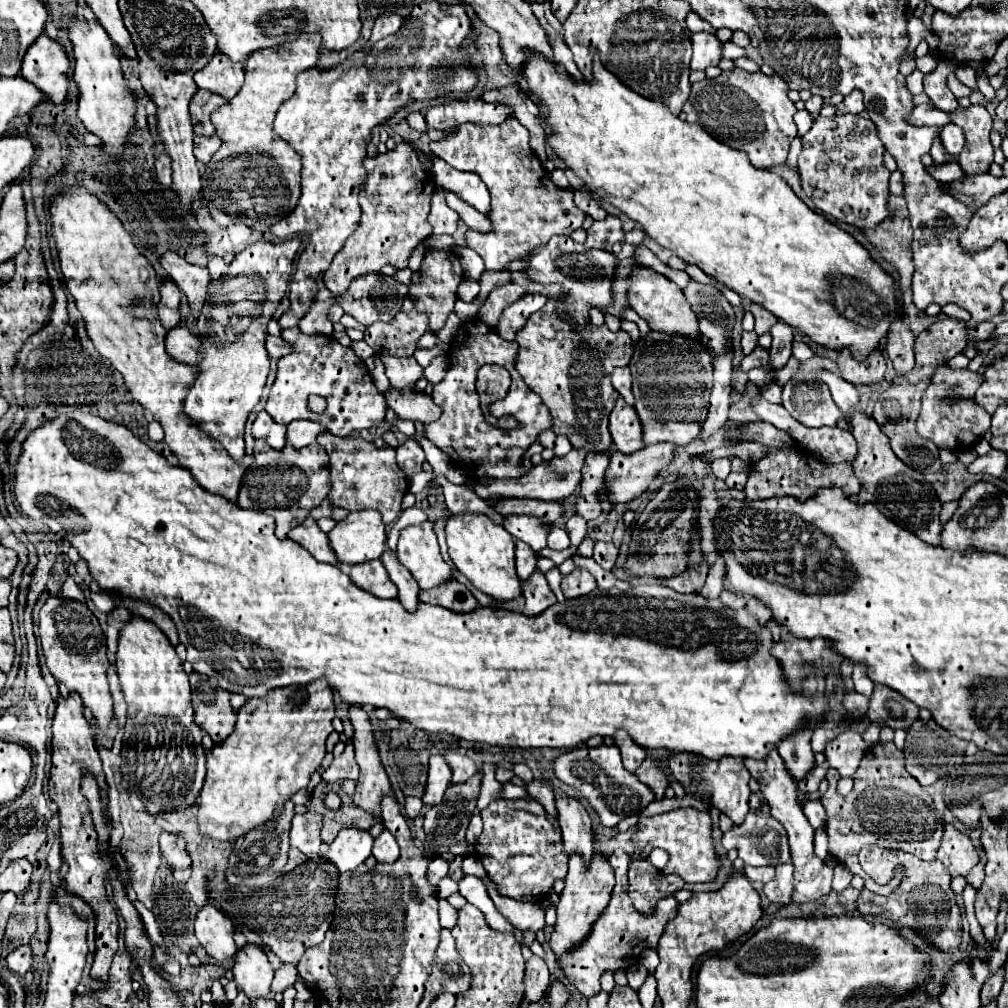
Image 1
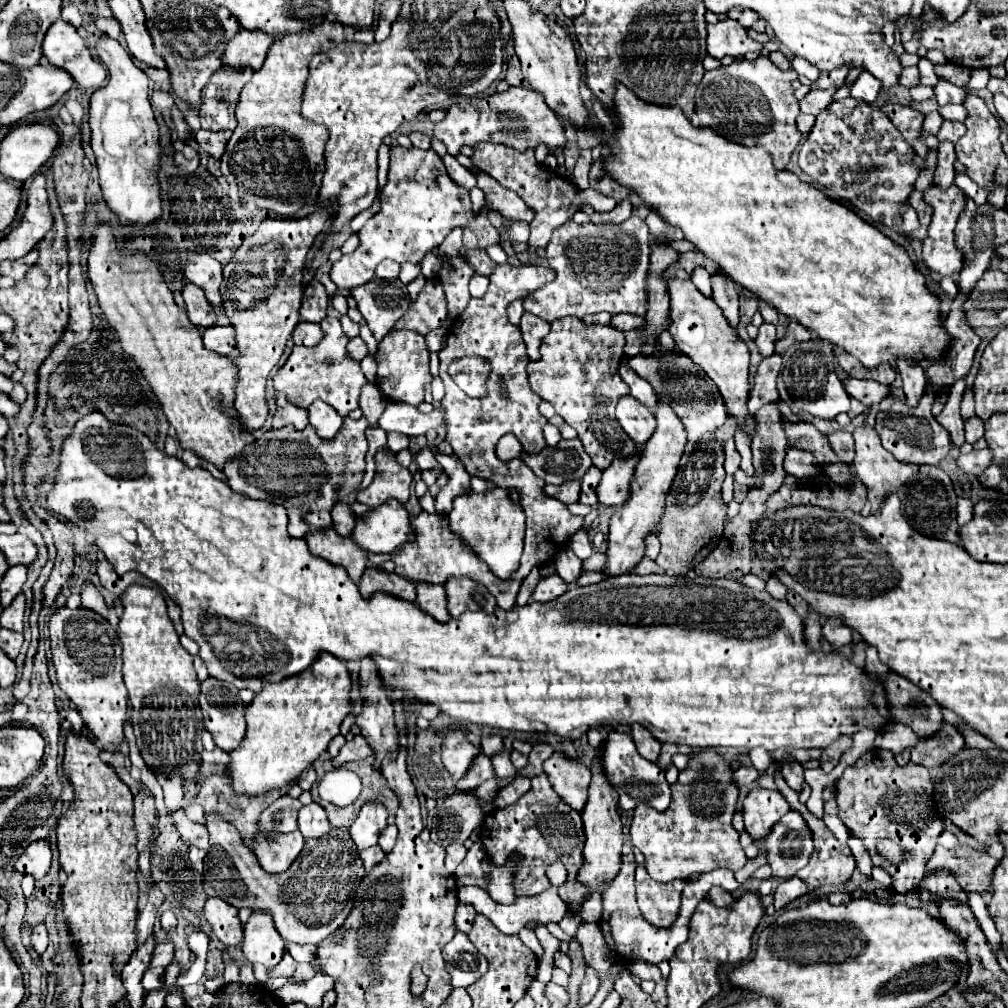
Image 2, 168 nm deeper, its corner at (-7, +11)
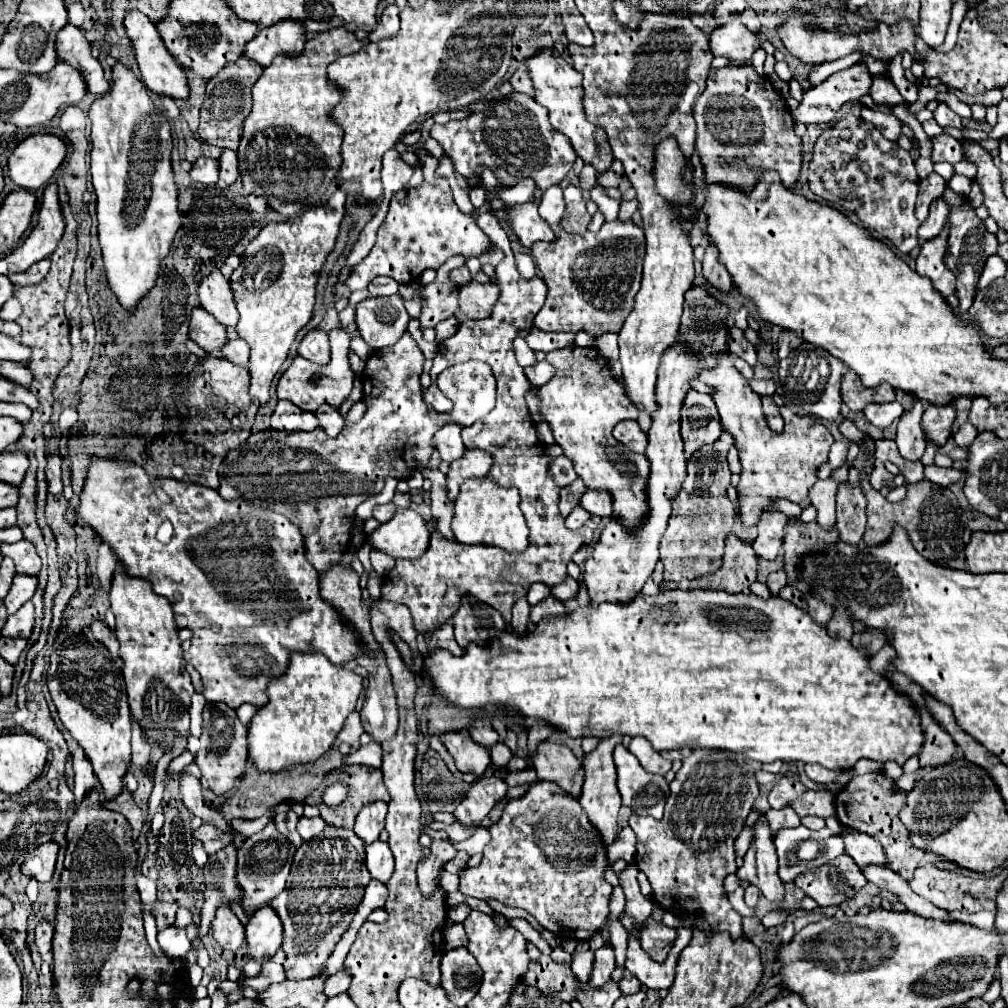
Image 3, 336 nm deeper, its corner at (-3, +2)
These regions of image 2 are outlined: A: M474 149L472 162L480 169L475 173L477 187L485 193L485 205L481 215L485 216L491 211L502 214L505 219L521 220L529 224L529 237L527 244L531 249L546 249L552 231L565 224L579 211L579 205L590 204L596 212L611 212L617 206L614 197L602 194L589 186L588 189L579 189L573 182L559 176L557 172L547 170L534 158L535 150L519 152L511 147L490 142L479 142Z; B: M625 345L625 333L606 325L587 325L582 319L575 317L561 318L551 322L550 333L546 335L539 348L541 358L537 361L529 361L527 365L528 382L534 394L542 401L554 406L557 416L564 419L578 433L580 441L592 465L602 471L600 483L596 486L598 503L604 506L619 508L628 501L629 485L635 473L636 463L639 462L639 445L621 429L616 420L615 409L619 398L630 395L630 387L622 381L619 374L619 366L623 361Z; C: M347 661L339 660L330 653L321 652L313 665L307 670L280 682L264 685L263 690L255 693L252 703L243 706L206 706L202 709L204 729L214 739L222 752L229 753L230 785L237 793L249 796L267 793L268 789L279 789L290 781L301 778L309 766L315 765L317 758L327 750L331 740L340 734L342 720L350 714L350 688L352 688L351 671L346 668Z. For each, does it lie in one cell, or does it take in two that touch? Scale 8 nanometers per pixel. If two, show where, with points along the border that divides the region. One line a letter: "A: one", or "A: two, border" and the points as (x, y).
A: two, border (481, 171), (491, 175), (519, 196), (532, 211), (533, 218), (530, 224)
B: two, border (638, 455), (633, 454), (626, 458), (617, 457), (602, 471)
C: two, border (245, 707), (244, 720), (246, 728), (243, 739), (235, 749), (228, 752)

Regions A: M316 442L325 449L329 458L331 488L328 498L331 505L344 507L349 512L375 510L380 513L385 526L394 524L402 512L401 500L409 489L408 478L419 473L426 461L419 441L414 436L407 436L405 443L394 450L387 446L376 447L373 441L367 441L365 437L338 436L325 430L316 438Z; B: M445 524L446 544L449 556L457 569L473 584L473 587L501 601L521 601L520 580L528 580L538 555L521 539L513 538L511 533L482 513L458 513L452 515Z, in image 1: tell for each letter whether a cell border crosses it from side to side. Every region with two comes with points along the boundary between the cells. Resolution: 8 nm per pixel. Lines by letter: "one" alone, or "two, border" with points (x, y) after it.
A: two, border (395, 450), (396, 465), (408, 477)
B: two, border (514, 538), (513, 554), (515, 569), (520, 579)

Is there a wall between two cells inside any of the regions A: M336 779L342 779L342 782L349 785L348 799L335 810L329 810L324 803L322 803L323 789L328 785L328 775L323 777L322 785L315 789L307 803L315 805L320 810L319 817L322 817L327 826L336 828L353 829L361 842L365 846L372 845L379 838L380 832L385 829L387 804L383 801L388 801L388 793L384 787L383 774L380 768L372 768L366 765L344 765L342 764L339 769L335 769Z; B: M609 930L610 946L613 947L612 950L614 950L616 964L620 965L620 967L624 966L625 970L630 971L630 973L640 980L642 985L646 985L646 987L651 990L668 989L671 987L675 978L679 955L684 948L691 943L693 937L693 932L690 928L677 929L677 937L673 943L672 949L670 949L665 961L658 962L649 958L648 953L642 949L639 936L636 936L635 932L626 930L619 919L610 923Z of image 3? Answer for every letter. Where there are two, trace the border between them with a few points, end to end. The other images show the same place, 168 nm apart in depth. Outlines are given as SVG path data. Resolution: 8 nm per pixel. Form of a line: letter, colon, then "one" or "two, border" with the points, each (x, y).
A: two, border (382, 801), (380, 799), (373, 800), (366, 804), (356, 814), (353, 828)
B: two, border (628, 931), (624, 959), (625, 966)

